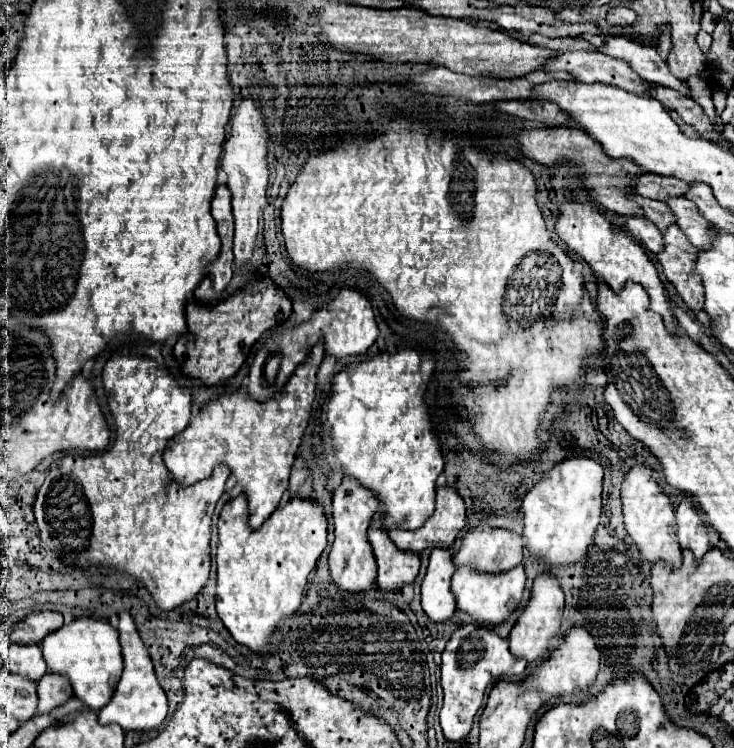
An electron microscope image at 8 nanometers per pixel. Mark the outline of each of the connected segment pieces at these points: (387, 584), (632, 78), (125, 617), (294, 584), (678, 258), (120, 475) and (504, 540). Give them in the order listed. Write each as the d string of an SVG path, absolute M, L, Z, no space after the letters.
M374 516L368 540L374 548L374 556L378 562L378 586L384 590L398 590L418 576L420 568L420 556L408 550L398 550L394 542L390 542L388 532L382 526L382 516Z
M564 52L550 60L542 70L566 70L584 84L614 84L632 94L646 94L650 86L654 86L652 82L640 78L626 60L612 58L602 52Z
M130 612L120 614L118 632L120 632L120 644L122 644L122 656L124 656L124 672L110 702L98 712L98 720L102 724L120 724L126 732L128 730L154 730L166 718L166 712L168 712L166 694L156 680L150 654L136 630L136 624Z
M244 492L224 504L218 518L220 546L216 554L216 610L220 620L238 644L248 646L250 650L262 650L268 644L268 638L274 634L278 622L290 618L298 610L302 594L306 590L308 574L316 566L316 560L320 558L322 550L326 548L326 530L328 520L324 516L324 510L312 498L290 498L284 506L276 508L270 518L256 530L248 526L248 500Z
M676 224L666 230L664 240L666 246L658 254L658 262L662 264L666 278L676 286L678 294L692 312L704 310L702 278L694 272L694 258L698 258L698 250L688 242Z
M114 352L104 366L102 380L108 396L108 406L116 422L114 446L104 454L64 456L56 460L38 490L34 516L40 534L44 532L44 544L62 562L80 568L88 568L98 562L100 566L130 572L134 578L140 578L144 582L158 608L172 610L186 600L192 600L208 580L212 514L218 498L224 492L230 468L226 464L216 466L212 476L190 486L180 486L170 476L162 460L162 452L168 440L188 424L192 392L184 386L178 386L178 382L162 364L156 364L152 358L146 358L138 352L132 352L128 356Z
M504 528L492 530L470 530L462 548L454 554L454 564L460 568L472 564L478 572L506 572L522 562L522 538Z

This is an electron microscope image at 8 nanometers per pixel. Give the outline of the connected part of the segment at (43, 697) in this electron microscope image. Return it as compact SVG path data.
M48 672L38 682L38 714L50 712L72 698L72 686L66 676Z

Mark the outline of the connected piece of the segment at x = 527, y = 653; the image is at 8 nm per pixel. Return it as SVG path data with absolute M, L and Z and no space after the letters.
M538 574L534 578L532 594L528 604L524 606L524 612L516 620L512 632L510 632L510 652L516 656L526 658L528 662L534 662L538 658L544 658L548 654L548 642L558 634L560 630L560 618L564 610L564 592L560 588L560 582L552 574Z

